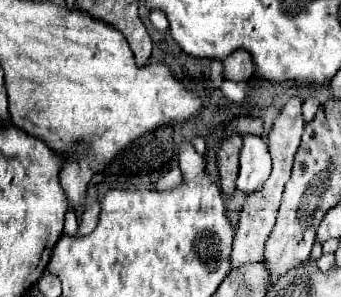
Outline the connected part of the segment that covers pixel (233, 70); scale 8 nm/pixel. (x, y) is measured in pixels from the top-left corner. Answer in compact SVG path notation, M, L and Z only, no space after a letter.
M236 50L232 54L228 54L224 60L224 78L226 80L248 80L254 74L254 64L252 64L252 56L246 50Z

